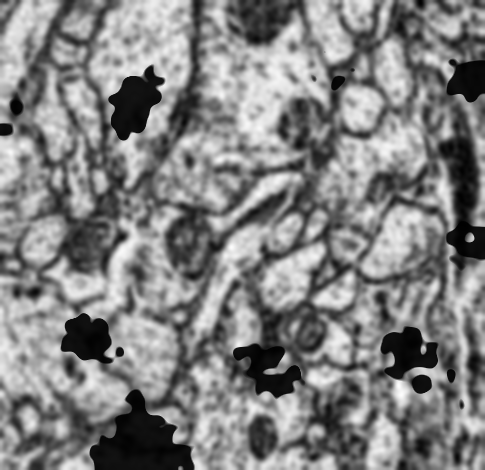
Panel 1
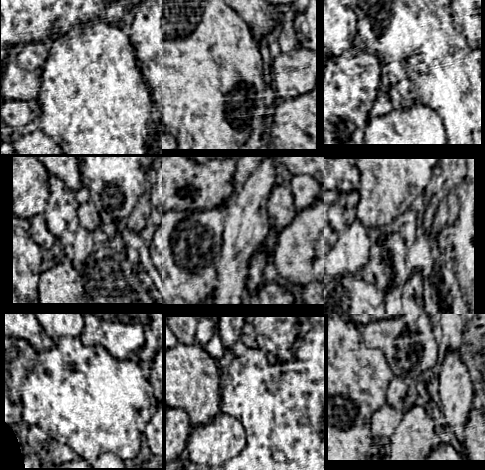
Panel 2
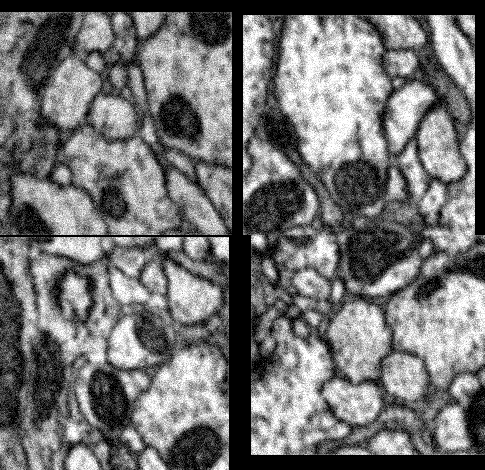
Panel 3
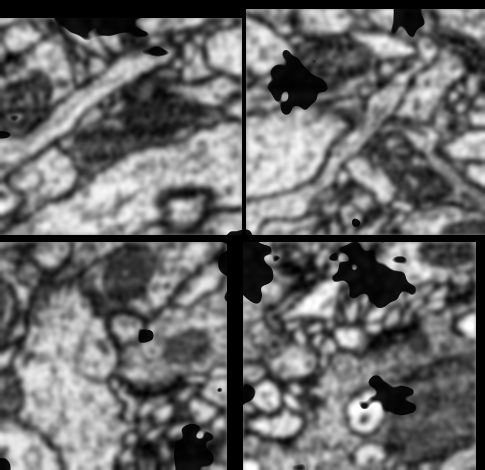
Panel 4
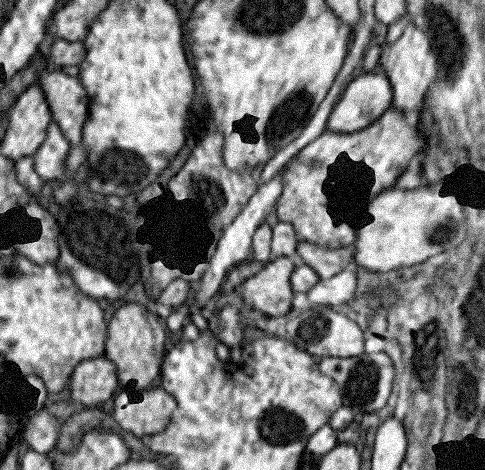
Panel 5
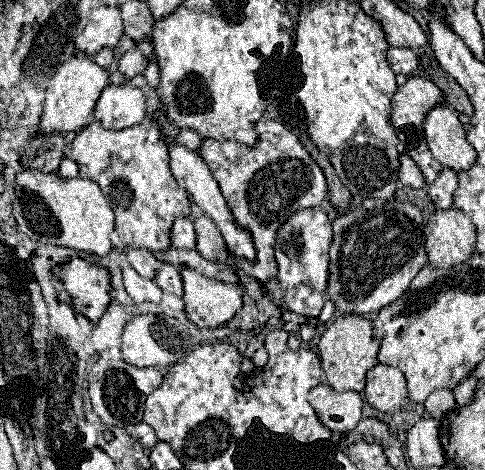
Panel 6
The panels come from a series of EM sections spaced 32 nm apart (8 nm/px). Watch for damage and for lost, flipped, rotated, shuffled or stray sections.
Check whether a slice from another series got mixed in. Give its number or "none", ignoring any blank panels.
4

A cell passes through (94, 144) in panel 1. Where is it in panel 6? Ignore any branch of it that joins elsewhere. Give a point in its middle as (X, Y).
(417, 95)

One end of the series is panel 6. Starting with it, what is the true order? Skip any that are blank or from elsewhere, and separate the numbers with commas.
6, 3, 5, 2, 1

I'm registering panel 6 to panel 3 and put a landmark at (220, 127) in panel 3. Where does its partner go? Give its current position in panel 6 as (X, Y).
(234, 108)

